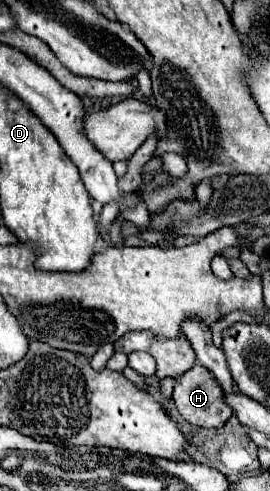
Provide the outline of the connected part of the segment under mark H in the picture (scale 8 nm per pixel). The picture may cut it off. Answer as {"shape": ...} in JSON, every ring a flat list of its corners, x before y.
{"shape":[[195,365,179,377,173,399,181,417,195,427,221,429,233,415,223,401,223,389,219,389,213,373,203,369,203,365]]}

